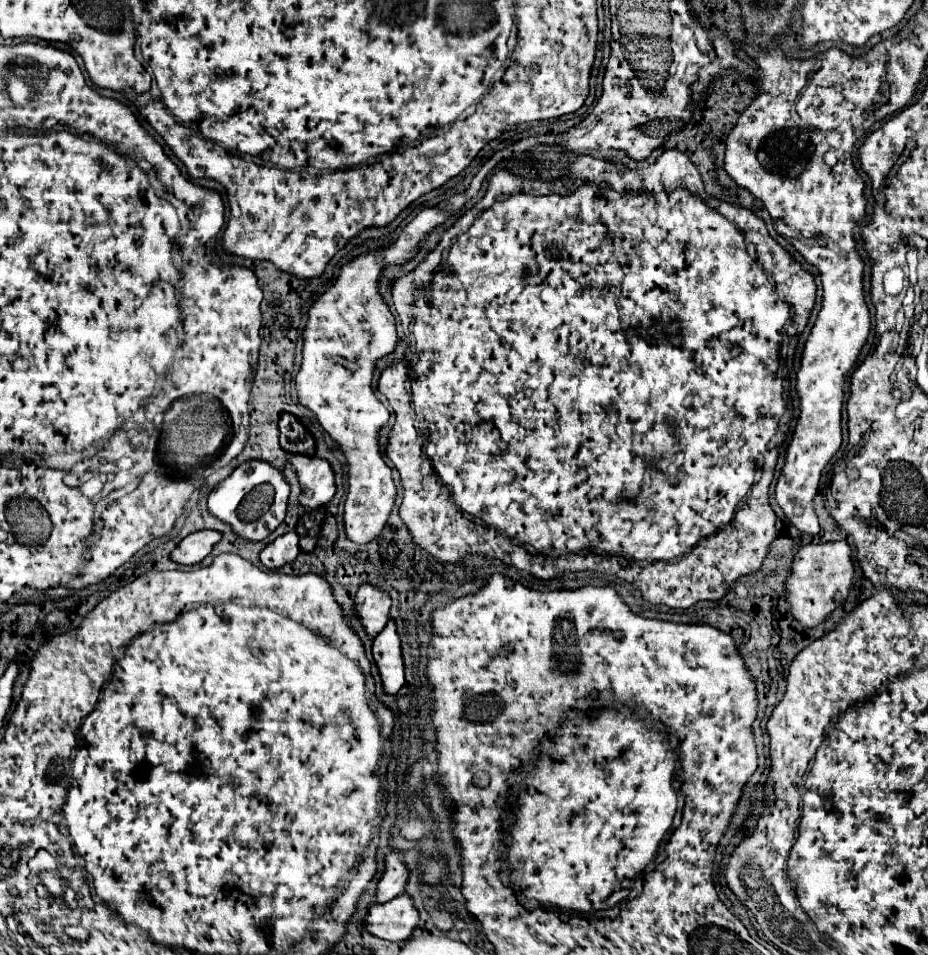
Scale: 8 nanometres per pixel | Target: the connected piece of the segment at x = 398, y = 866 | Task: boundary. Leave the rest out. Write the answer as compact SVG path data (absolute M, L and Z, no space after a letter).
M392 850L386 856L386 870L384 870L384 876L378 884L376 902L388 902L394 896L402 894L408 886L408 880L410 880L410 870L406 868L402 850Z

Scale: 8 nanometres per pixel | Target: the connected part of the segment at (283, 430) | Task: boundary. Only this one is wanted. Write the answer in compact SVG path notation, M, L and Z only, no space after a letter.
M280 414L280 446L290 454L314 454L316 444L312 434L302 428L294 414Z

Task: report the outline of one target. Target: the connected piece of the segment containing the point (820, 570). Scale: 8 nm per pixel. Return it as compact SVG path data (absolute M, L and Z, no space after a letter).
M844 540L802 546L794 556L791 574L786 581L786 601L790 606L790 614L806 628L818 626L834 608L838 608L848 598L852 574L852 552Z

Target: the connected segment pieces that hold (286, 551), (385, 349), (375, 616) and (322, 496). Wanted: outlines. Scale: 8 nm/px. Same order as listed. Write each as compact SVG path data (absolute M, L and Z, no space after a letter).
M288 532L280 538L276 538L274 542L270 542L262 552L260 552L260 562L266 568L280 568L288 562L292 562L298 554L300 554L300 546L298 546L298 534L296 532Z
M422 208L402 230L394 246L360 254L344 264L336 282L308 310L308 324L302 332L302 366L296 374L298 398L300 404L316 414L322 428L340 444L348 458L350 490L344 504L344 528L356 544L366 544L380 534L396 498L390 468L382 460L378 446L378 430L388 422L390 412L372 390L372 374L376 360L394 350L398 336L394 318L378 294L376 284L386 264L412 258L420 240L446 218L446 210Z
M364 582L358 588L358 594L354 600L356 600L358 616L362 618L362 624L368 632L368 636L374 638L388 622L388 614L390 614L390 606L392 606L390 594L380 590L374 584Z
M292 456L290 464L304 488L300 494L300 504L312 510L326 506L336 494L334 470L330 462L318 456Z

